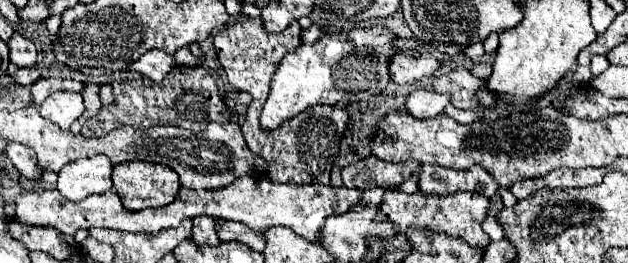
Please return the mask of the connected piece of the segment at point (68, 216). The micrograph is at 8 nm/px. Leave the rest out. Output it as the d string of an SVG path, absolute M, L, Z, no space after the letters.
M248 175L242 177L228 187L222 189L188 189L180 187L178 197L158 209L142 209L128 211L114 191L106 191L100 195L90 195L84 201L72 203L64 201L58 189L42 189L36 193L22 193L16 197L16 219L26 225L48 225L56 227L66 235L74 235L78 229L90 227L108 227L118 231L142 231L142 233L158 233L162 229L170 229L180 225L184 219L192 219L196 215L210 215L214 219L230 219L248 225L254 231L264 231L268 227L290 227L300 237L318 243L318 233L330 215L346 213L360 201L362 193L358 189L310 183L310 185L280 185L264 175Z

